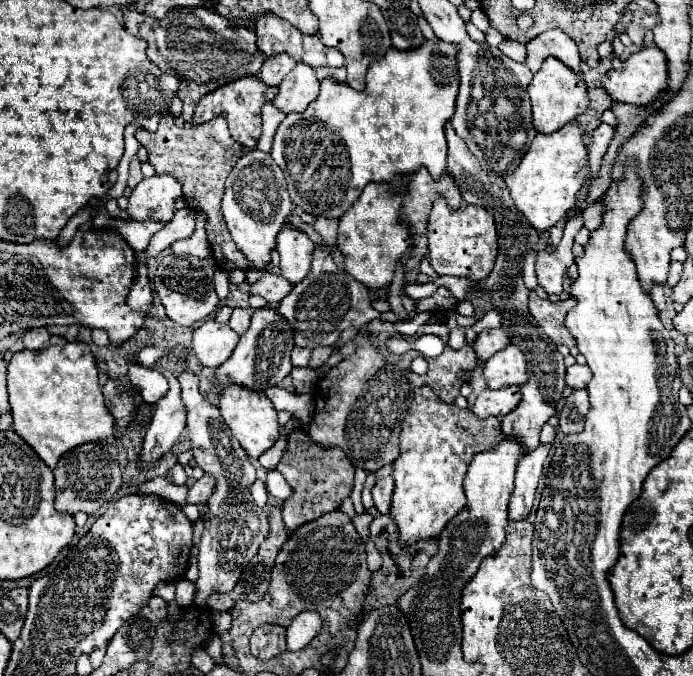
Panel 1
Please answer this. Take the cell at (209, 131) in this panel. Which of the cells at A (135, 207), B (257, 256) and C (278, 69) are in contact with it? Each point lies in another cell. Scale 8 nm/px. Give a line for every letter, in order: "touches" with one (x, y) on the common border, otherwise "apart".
A: touches (175, 180)
B: touches (223, 217)
C: apart

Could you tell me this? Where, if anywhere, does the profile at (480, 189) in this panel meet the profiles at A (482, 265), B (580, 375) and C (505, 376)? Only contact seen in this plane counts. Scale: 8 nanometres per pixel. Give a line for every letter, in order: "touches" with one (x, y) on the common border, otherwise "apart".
A: touches (493, 265)
B: touches (564, 377)
C: touches (525, 360)

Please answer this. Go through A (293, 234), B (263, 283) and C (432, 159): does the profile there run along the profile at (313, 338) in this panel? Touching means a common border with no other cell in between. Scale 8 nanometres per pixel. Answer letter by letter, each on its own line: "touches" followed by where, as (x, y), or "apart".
A: touches (309, 267)
B: touches (284, 296)
C: touches (327, 218)

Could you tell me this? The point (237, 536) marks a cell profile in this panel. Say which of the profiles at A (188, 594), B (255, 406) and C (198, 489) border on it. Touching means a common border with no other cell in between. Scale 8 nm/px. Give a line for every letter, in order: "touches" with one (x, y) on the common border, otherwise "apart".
A: touches (195, 594)
B: touches (232, 434)
C: touches (213, 487)

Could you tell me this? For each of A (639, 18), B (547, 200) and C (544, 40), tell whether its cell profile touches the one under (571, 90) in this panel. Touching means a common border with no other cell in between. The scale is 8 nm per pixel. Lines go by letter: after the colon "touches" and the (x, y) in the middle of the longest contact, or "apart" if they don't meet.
A: apart
B: touches (556, 130)
C: touches (561, 62)

